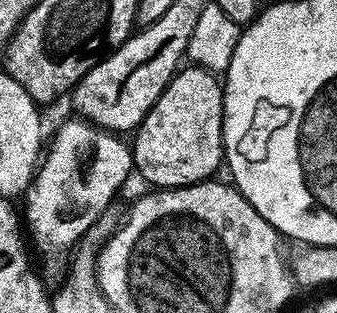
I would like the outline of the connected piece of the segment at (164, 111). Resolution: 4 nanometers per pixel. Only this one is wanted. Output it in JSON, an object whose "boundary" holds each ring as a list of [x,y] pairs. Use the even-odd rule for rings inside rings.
{"boundary":[[[186,67],[174,73],[132,136],[133,167],[137,175],[139,172],[150,186],[158,190],[200,184],[211,179],[214,171],[224,164],[223,85],[219,77],[206,68]]]}

